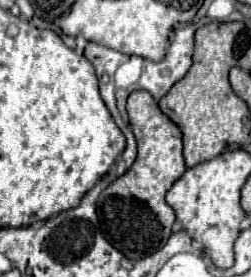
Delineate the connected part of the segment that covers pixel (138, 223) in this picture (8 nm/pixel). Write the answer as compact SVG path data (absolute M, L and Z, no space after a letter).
M133 91L127 99L127 113L139 153L133 167L99 195L97 215L105 239L115 249L119 249L127 259L143 259L159 251L171 237L175 211L165 203L165 195L187 167L183 159L183 133L159 109L149 91Z

